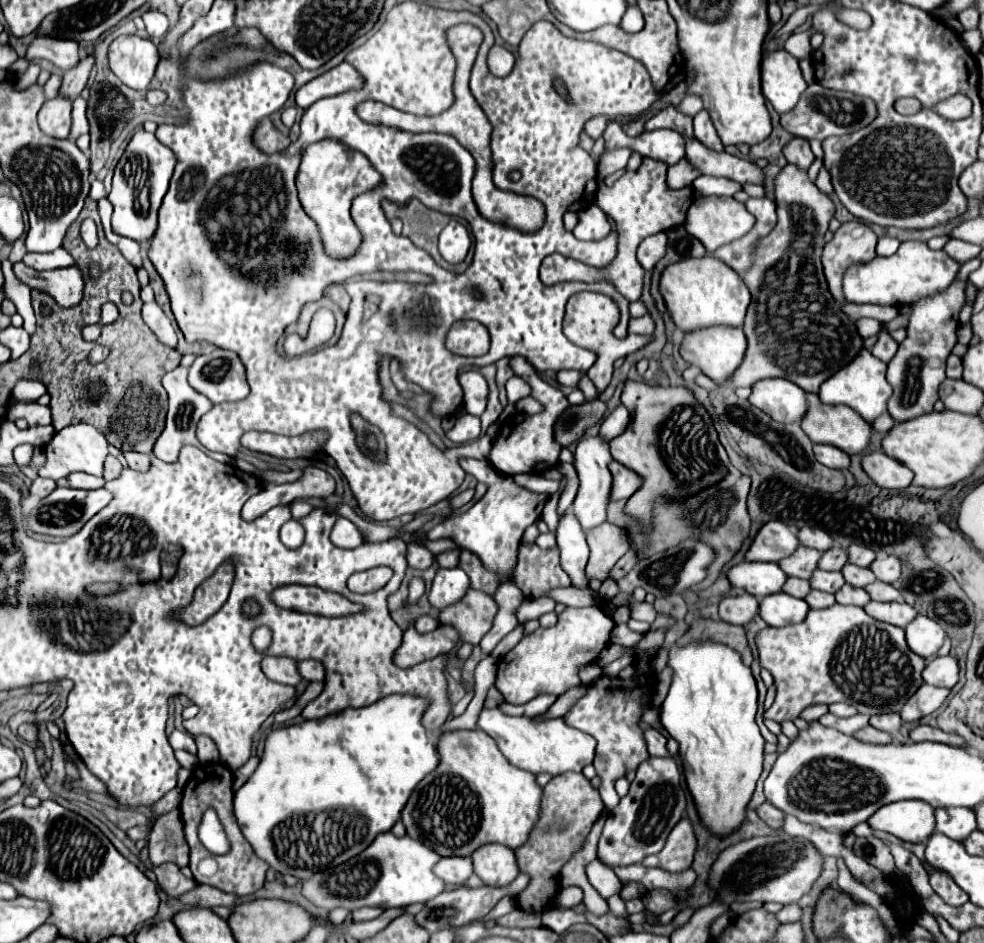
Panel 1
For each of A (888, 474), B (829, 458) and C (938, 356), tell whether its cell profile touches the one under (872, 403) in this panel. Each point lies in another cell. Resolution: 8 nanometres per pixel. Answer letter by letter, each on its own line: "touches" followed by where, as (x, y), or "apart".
A: apart
B: apart
C: touches (890, 385)

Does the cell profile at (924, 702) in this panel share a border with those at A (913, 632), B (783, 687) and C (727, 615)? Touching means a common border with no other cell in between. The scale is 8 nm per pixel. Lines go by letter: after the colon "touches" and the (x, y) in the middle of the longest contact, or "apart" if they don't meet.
A: apart
B: touches (910, 696)
C: apart

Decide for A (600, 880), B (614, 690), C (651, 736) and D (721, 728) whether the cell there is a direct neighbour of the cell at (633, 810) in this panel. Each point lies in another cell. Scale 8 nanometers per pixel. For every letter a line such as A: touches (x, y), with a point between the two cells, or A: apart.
A: touches (603, 863)
B: touches (615, 805)
C: touches (660, 756)
D: touches (679, 767)

